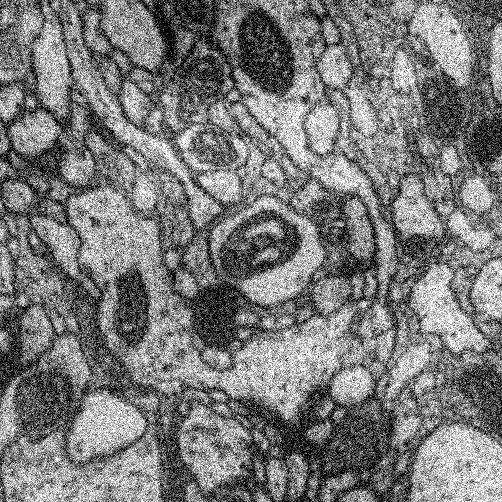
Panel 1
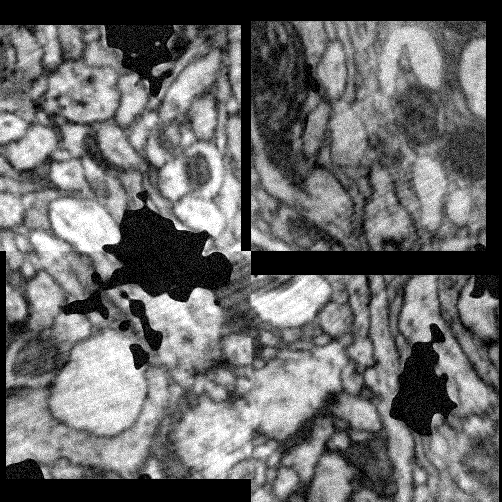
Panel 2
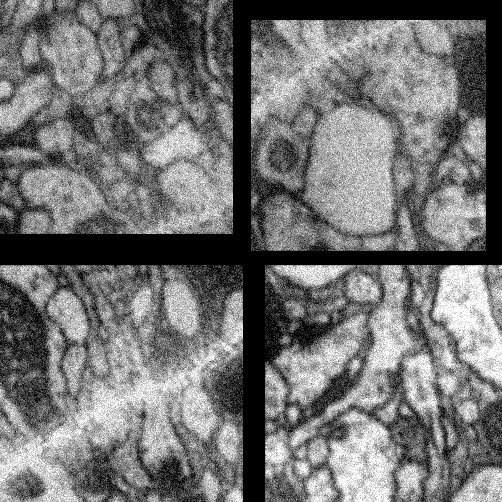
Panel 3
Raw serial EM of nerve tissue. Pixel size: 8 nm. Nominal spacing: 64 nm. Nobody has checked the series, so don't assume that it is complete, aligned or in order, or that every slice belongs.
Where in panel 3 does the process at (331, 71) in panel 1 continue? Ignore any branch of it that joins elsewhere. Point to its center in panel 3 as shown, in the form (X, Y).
(65, 308)

